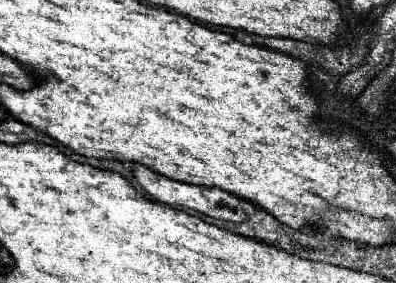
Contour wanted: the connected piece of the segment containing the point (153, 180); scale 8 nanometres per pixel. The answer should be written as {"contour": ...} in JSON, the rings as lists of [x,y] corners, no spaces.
{"contour":[[[137,164],[135,166],[135,178],[137,182],[161,204],[169,204],[169,206],[185,206],[185,208],[191,208],[195,212],[201,212],[205,216],[211,216],[211,218],[219,218],[219,220],[227,220],[227,222],[245,222],[249,216],[245,212],[245,208],[241,206],[241,200],[235,198],[233,194],[227,194],[223,190],[217,190],[217,188],[203,188],[203,186],[193,186],[193,184],[183,184],[183,182],[175,182],[167,176],[161,176],[159,172],[147,168],[147,166],[141,166]]]}

